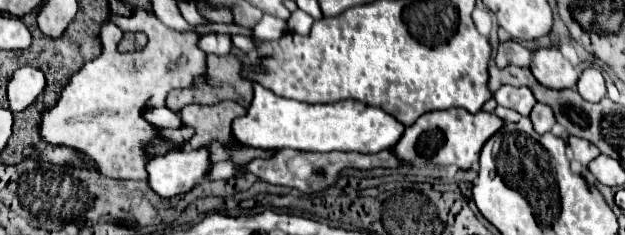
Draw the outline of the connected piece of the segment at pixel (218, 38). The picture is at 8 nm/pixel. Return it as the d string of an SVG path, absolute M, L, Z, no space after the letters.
M206 35L198 41L198 49L202 49L206 55L226 55L230 51L232 43L228 35Z

